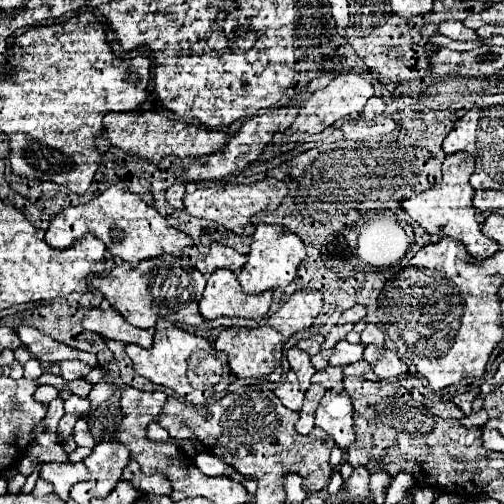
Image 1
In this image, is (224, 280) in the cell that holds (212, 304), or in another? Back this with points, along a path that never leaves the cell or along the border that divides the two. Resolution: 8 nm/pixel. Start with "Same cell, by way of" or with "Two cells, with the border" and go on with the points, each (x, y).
Same cell, by way of (221, 286)

